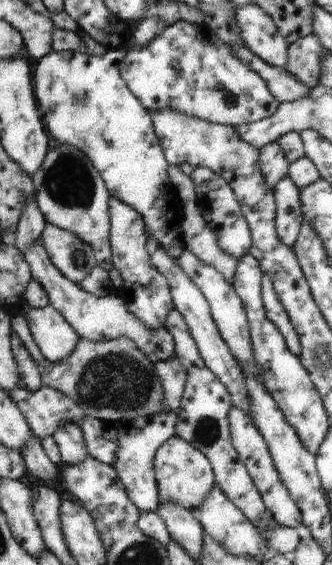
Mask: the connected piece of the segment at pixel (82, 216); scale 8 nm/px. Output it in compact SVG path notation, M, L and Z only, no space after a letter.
M60 144L59 147L48 152L42 167L32 176L35 178L36 188L33 199L47 223L69 231L87 243L93 249L97 265L104 271L110 271L113 268L109 240L111 192L91 159L70 144Z

